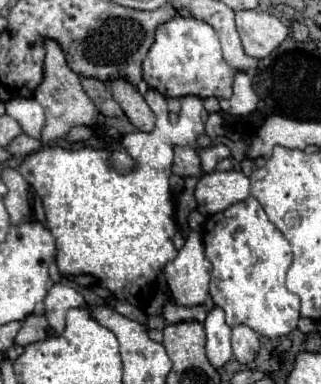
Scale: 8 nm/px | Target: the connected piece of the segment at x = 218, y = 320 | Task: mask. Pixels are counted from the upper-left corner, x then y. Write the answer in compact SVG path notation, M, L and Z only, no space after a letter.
M220 307L208 311L204 329L206 329L206 357L214 367L222 367L226 361L232 359L232 347L230 327L226 325L224 311Z

